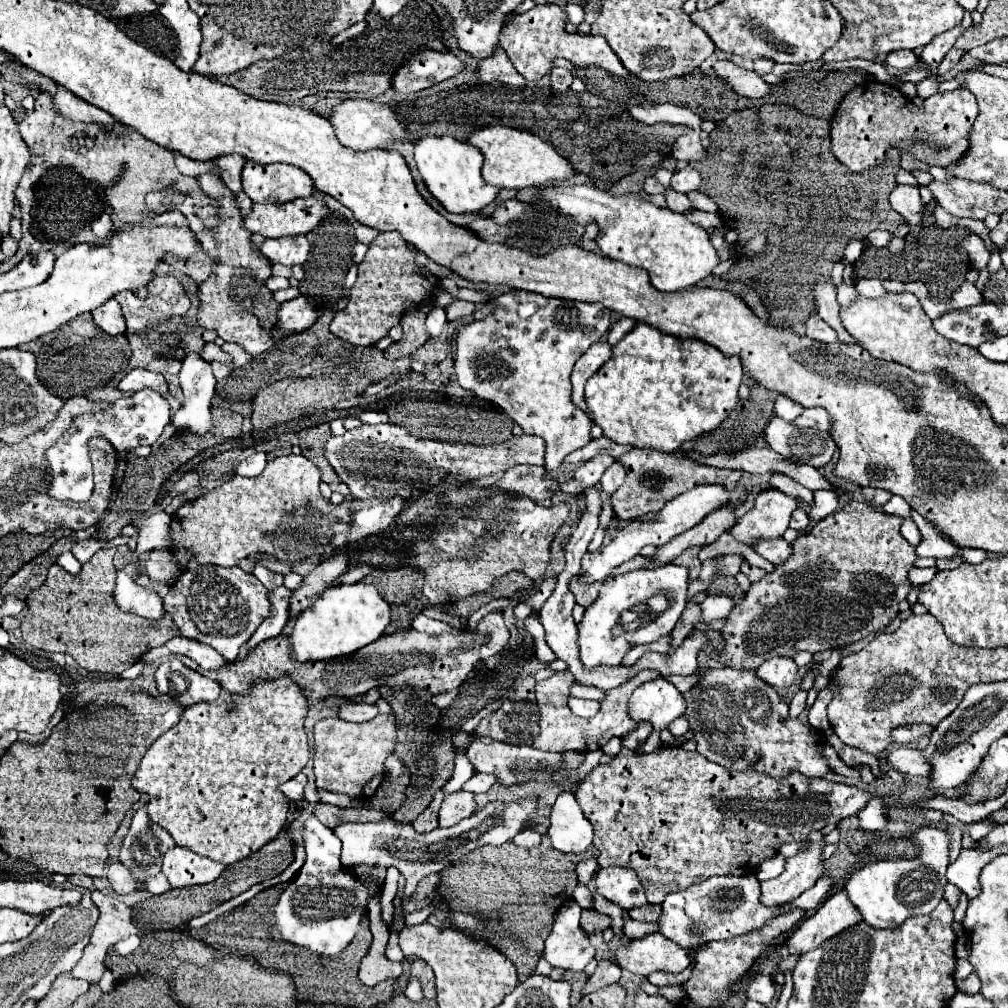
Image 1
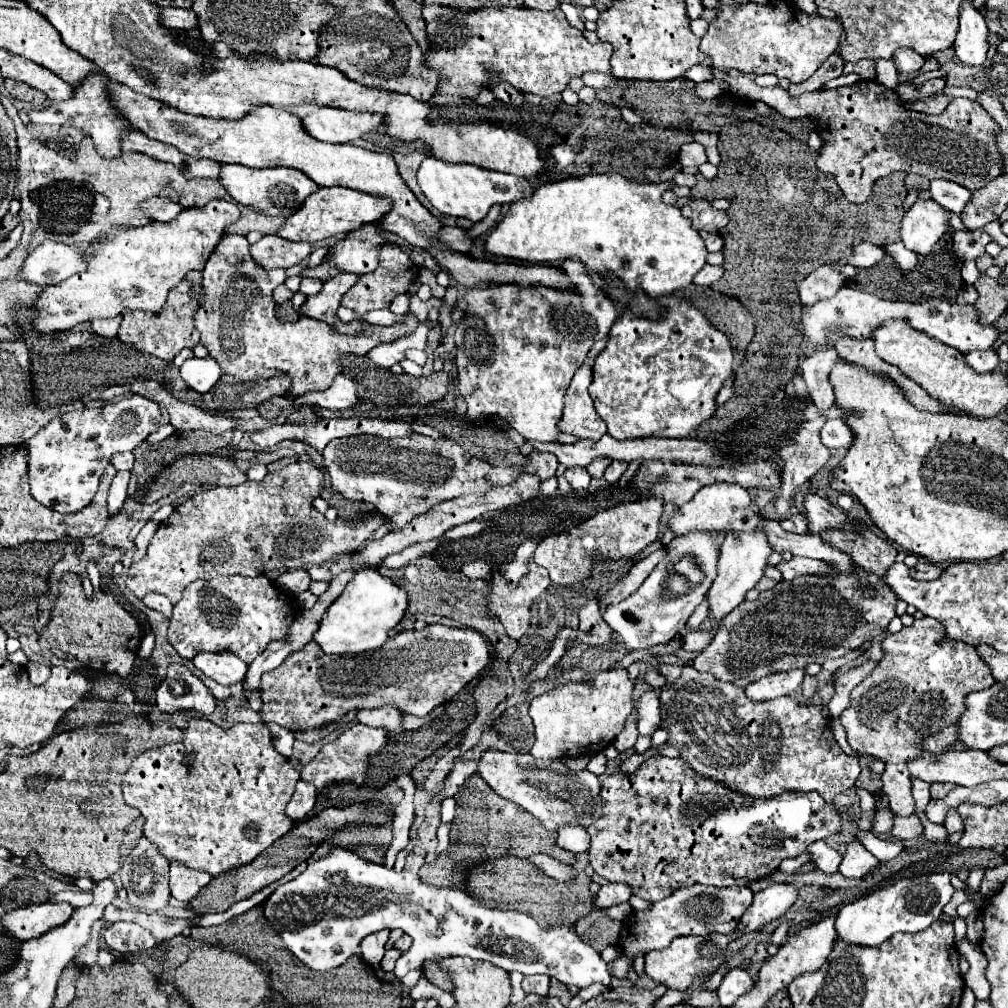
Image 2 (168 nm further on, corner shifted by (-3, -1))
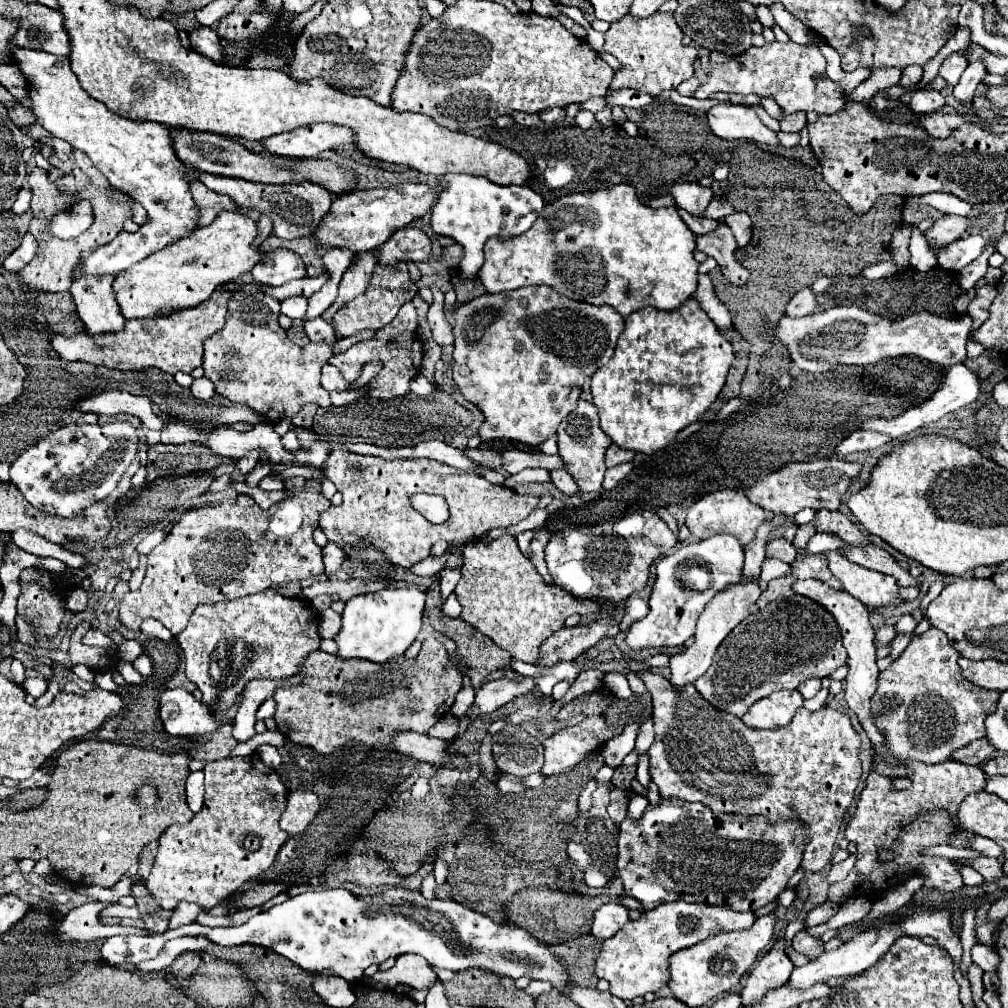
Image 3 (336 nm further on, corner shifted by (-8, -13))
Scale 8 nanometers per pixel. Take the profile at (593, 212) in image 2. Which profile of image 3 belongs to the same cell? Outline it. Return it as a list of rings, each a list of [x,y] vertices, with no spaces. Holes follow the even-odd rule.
[[[614,185],[592,193],[572,193],[546,205],[534,225],[518,237],[490,237],[484,247],[486,261],[478,273],[488,293],[502,293],[508,289],[520,289],[530,285],[550,285],[562,291],[570,299],[588,301],[592,305],[612,305],[628,317],[644,307],[656,307],[664,311],[678,309],[692,297],[698,287],[698,267],[694,259],[696,243],[694,233],[680,219],[676,207],[652,209],[638,201],[634,187]]]

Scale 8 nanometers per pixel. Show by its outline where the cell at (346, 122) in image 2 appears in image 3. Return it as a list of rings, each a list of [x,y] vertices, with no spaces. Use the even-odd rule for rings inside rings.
[[[314,123],[308,127],[298,127],[294,131],[274,135],[264,139],[264,147],[268,153],[284,155],[284,157],[298,157],[308,159],[316,157],[324,151],[336,149],[340,145],[352,143],[354,131],[344,125],[330,125],[330,123]]]

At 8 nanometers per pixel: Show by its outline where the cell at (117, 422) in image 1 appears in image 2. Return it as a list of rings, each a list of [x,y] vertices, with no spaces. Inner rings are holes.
[[[141,395],[123,397],[119,403],[99,409],[65,413],[45,425],[21,447],[29,453],[29,487],[33,499],[59,513],[77,513],[87,507],[97,493],[99,479],[115,453],[133,451],[161,421],[161,407]]]

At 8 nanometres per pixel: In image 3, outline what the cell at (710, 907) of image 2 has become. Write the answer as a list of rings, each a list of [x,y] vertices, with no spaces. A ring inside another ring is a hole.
[[[662,903],[652,911],[644,911],[640,919],[628,921],[614,937],[604,941],[602,953],[598,957],[596,975],[610,983],[610,993],[632,1001],[634,997],[644,997],[646,993],[656,993],[668,983],[666,961],[672,953],[692,947],[708,937],[728,931],[740,931],[752,927],[756,921],[754,913],[734,911],[722,905],[704,905],[704,903]]]

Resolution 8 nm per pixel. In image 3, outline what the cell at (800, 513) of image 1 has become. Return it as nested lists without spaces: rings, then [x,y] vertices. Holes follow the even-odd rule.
[[[776,537],[768,543],[766,557],[776,557],[776,559],[782,559],[782,561],[790,563],[790,561],[796,559],[796,547],[794,547],[792,541],[788,541],[784,537]]]

